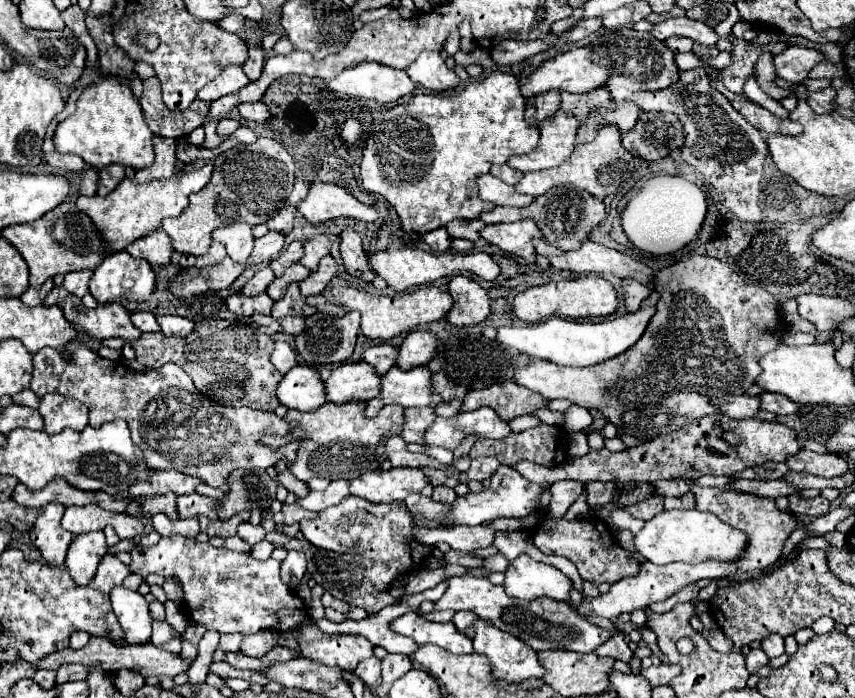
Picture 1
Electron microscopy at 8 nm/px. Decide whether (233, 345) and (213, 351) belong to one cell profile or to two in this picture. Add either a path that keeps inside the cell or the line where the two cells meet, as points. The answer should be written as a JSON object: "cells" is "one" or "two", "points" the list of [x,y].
{"cells":"one","points":[[221,345]]}

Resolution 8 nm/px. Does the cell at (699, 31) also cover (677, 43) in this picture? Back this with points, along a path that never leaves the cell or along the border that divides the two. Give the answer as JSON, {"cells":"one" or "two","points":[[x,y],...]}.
{"cells":"two","points":[[664,41],[667,40],[667,38],[673,36],[685,36],[686,38],[692,38],[696,43]]}

